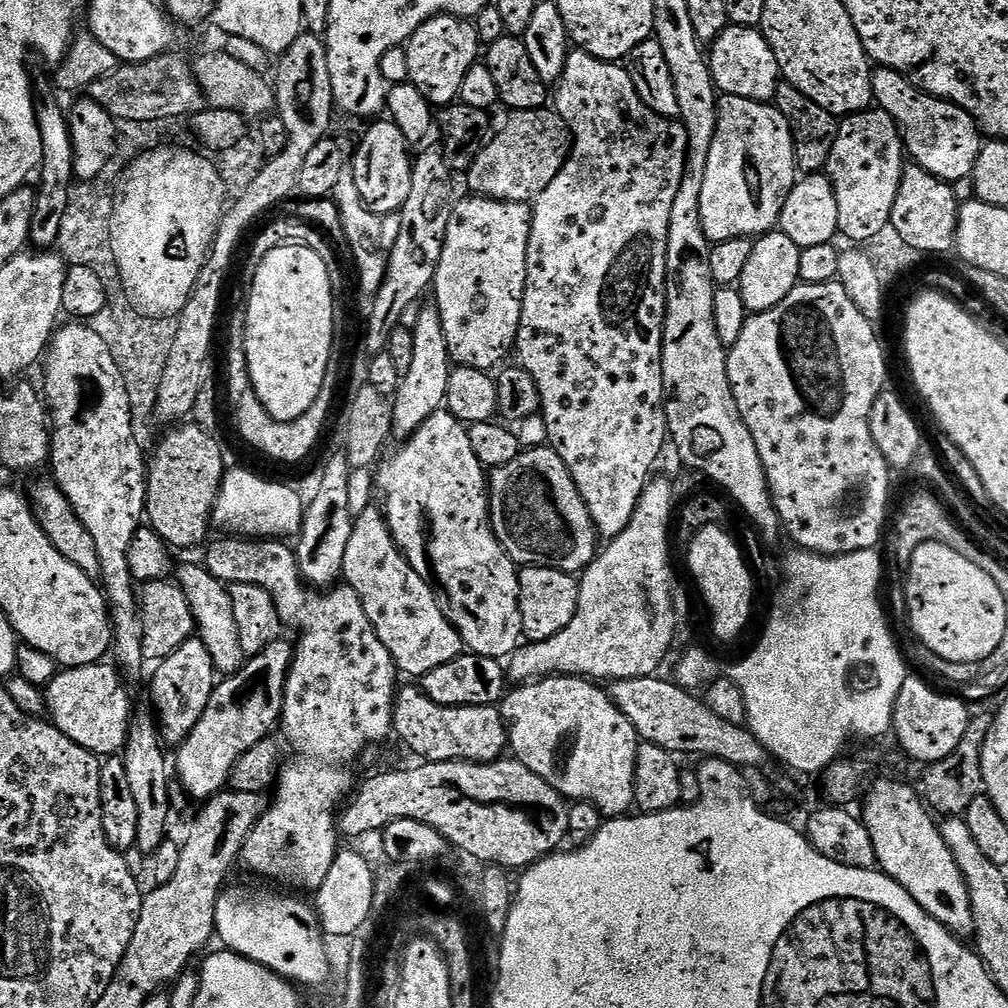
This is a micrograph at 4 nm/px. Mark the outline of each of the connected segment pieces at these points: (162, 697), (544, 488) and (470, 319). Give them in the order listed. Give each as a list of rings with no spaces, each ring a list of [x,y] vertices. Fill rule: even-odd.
[[[198,638],[186,641],[174,649],[169,656],[155,665],[156,673],[152,676],[152,704],[160,711],[158,728],[165,745],[178,746],[193,730],[208,700],[210,683],[210,661],[204,643]]]
[[[550,446],[521,451],[508,464],[491,469],[486,480],[486,497],[490,509],[490,527],[506,553],[516,566],[559,568],[561,572],[580,574],[597,556],[598,533],[592,525],[588,509],[582,502],[566,466]]]
[[[473,194],[468,198],[457,199],[451,205],[436,278],[430,288],[433,293],[436,291],[436,308],[440,311],[438,332],[447,344],[447,359],[452,359],[452,364],[461,368],[492,370],[500,360],[504,343],[507,340],[509,343],[514,336],[514,325],[518,319],[518,281],[526,270],[532,210],[527,203],[518,201],[493,200]]]

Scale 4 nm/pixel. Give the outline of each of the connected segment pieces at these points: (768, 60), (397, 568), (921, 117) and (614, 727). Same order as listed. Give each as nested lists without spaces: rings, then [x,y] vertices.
[[[728,26],[724,28],[722,32],[720,32],[719,36],[716,37],[710,44],[710,49],[712,49],[712,53],[707,53],[706,56],[706,65],[708,67],[709,72],[712,75],[712,83],[715,85],[717,89],[725,96],[741,96],[742,98],[746,98],[747,100],[758,100],[761,102],[768,102],[773,99],[776,95],[776,86],[778,81],[781,79],[782,73],[780,71],[780,67],[778,66],[778,62],[774,58],[774,54],[770,50],[770,46],[764,41],[764,33],[757,30],[752,26]]]
[[[373,508],[355,517],[341,562],[342,580],[349,584],[345,585],[352,595],[360,600],[374,634],[382,646],[386,646],[397,669],[403,675],[405,672],[408,676],[422,678],[430,670],[436,670],[461,655],[460,635],[444,615],[443,607],[437,601],[435,604],[427,600],[412,585],[413,577],[404,557],[389,536],[381,513]]]
[[[877,67],[871,73],[871,78],[873,101],[879,111],[896,121],[907,155],[914,163],[940,180],[967,181],[982,151],[982,136],[972,117],[949,100],[940,100],[921,92],[891,68]]]
[[[554,675],[537,679],[535,682],[513,687],[503,697],[498,711],[505,721],[510,722],[507,729],[510,752],[522,766],[542,778],[557,795],[564,797],[565,801],[581,800],[584,804],[593,804],[597,813],[615,818],[625,815],[634,804],[634,736],[629,729],[627,718],[612,703],[611,697],[595,686],[598,687],[578,676]]]

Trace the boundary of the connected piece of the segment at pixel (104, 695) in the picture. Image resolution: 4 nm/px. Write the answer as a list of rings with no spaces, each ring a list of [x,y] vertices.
[[[111,663],[65,668],[46,686],[46,712],[66,738],[96,758],[112,758],[123,749],[129,733],[128,692],[125,681]]]

